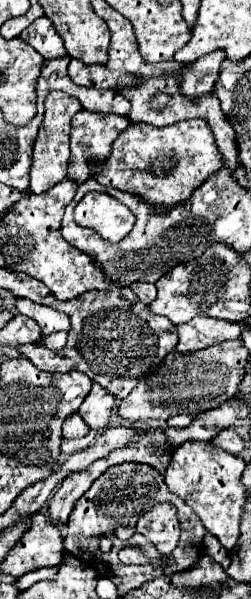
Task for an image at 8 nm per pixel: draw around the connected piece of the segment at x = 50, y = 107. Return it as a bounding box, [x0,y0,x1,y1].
[31,91,81,193]

